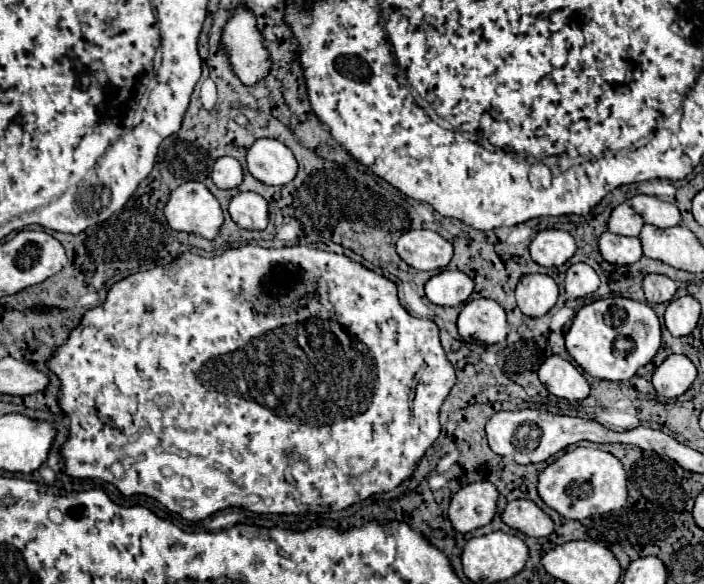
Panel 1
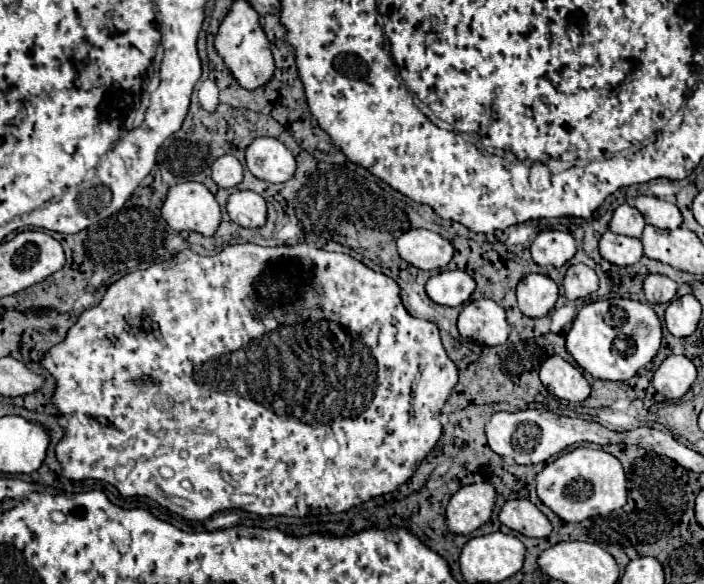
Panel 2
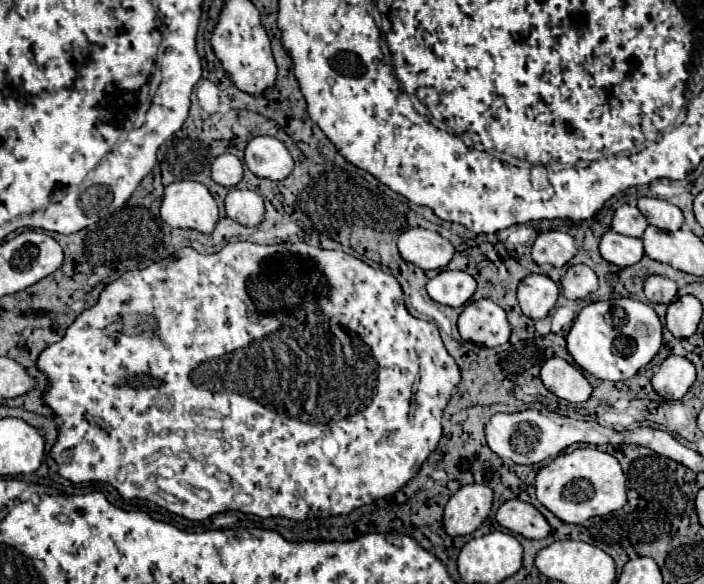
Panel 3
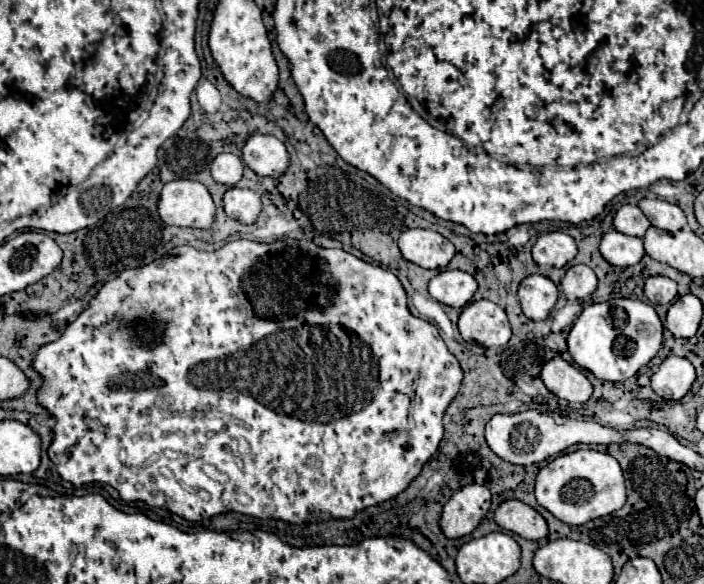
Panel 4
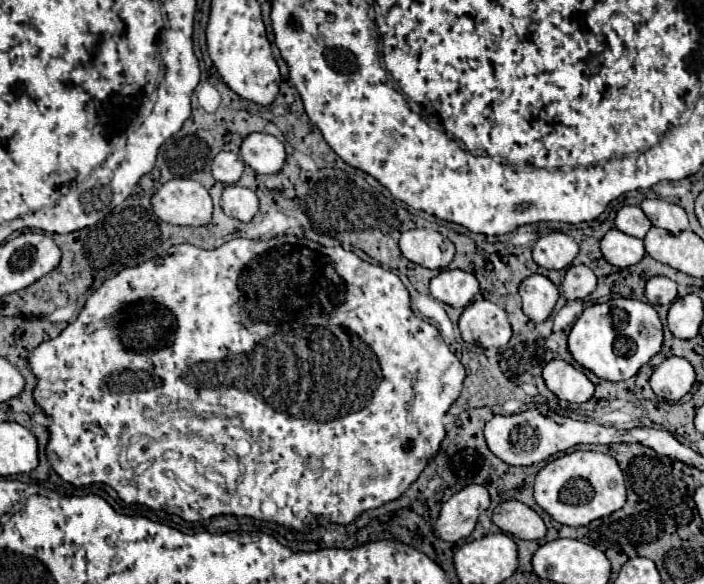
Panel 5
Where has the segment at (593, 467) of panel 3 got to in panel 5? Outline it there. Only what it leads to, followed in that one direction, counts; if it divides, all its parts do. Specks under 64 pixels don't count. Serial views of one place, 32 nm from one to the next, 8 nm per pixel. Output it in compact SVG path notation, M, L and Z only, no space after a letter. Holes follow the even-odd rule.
M576 450L548 462L536 474L534 500L544 512L548 512L560 524L586 526L592 520L608 516L624 506L624 476L612 456L592 450Z

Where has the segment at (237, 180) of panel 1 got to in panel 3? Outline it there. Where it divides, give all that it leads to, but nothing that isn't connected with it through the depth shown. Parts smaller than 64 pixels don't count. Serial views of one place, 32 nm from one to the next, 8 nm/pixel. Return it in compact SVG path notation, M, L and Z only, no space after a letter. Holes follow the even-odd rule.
M220 154L212 162L212 180L226 186L234 188L242 180L242 162L234 154Z

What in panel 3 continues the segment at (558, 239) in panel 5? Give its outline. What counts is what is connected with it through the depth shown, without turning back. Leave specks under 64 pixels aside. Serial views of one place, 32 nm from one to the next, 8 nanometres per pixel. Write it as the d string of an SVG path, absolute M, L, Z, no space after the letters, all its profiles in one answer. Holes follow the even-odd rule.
M560 230L544 232L536 238L532 244L532 258L538 266L550 264L556 268L562 268L568 260L576 256L576 242L570 234L564 234Z

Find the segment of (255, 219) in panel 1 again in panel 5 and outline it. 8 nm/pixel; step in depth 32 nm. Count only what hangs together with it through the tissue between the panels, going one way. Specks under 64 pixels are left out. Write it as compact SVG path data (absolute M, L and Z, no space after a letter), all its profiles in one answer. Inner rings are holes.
M228 184L222 192L222 210L236 220L248 222L258 212L258 196L250 188Z

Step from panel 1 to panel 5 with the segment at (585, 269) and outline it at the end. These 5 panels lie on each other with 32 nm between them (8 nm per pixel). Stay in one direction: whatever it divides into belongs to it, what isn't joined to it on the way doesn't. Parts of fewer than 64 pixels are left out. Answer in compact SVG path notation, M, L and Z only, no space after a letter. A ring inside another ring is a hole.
M580 264L580 266L570 266L566 270L566 276L562 280L562 292L568 300L586 298L594 290L596 290L596 276L588 266Z

